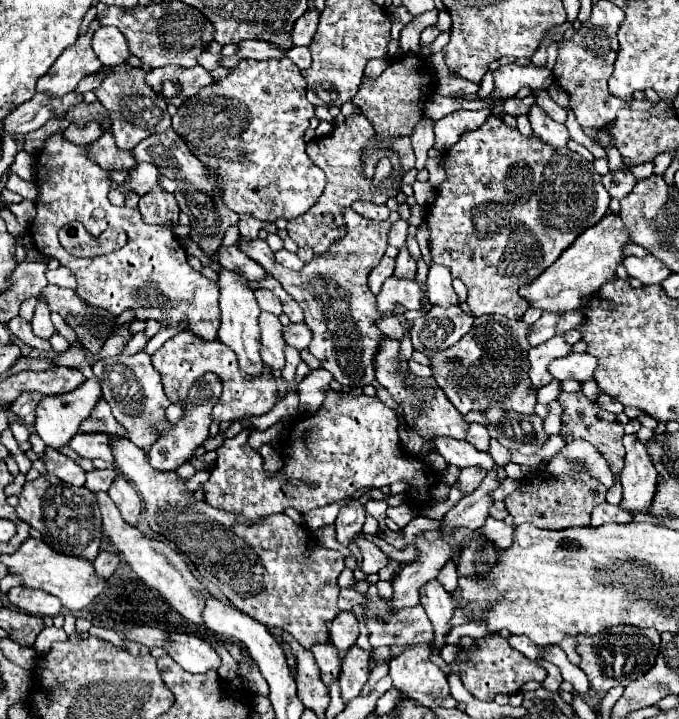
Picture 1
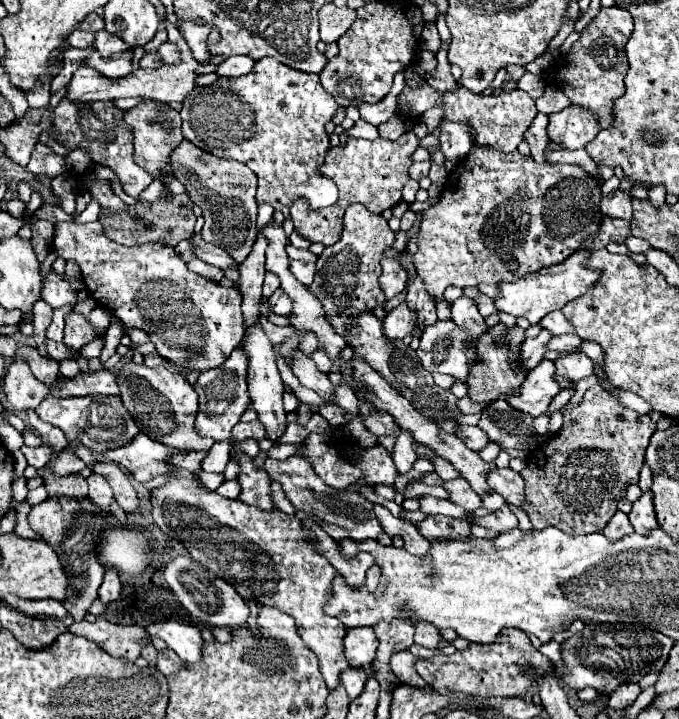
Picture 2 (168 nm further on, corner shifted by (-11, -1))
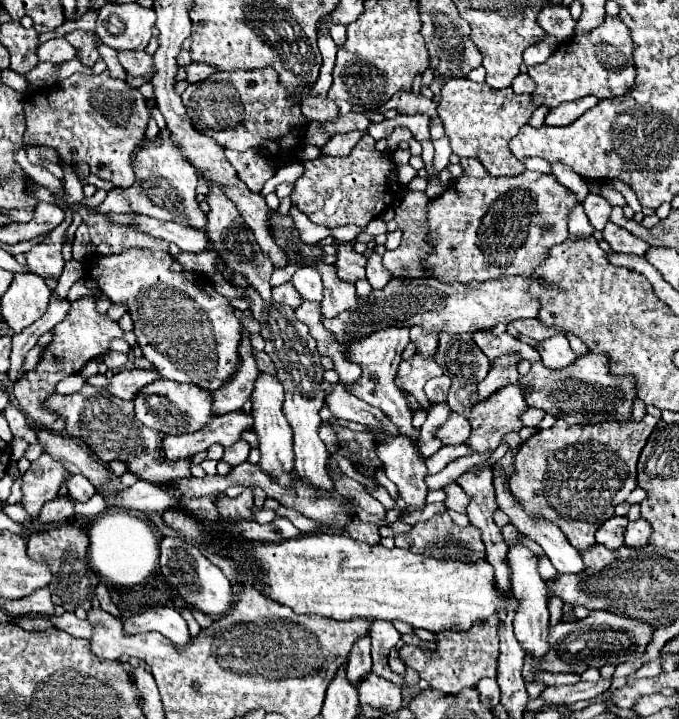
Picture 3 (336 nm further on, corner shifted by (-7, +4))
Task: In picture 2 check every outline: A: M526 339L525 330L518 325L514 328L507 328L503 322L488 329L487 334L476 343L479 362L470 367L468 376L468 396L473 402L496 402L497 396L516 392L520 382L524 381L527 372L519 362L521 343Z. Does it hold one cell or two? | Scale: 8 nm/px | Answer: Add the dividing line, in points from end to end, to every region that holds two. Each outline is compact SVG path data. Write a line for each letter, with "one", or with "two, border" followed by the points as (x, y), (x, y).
A: one

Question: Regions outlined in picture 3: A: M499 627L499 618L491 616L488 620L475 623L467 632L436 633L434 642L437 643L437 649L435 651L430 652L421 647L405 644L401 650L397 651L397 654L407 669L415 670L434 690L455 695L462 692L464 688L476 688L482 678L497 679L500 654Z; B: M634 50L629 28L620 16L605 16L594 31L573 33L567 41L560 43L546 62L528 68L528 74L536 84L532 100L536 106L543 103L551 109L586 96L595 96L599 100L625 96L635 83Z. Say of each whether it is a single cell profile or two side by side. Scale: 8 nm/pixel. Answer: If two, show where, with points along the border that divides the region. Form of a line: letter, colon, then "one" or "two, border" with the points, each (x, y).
A: one
B: one

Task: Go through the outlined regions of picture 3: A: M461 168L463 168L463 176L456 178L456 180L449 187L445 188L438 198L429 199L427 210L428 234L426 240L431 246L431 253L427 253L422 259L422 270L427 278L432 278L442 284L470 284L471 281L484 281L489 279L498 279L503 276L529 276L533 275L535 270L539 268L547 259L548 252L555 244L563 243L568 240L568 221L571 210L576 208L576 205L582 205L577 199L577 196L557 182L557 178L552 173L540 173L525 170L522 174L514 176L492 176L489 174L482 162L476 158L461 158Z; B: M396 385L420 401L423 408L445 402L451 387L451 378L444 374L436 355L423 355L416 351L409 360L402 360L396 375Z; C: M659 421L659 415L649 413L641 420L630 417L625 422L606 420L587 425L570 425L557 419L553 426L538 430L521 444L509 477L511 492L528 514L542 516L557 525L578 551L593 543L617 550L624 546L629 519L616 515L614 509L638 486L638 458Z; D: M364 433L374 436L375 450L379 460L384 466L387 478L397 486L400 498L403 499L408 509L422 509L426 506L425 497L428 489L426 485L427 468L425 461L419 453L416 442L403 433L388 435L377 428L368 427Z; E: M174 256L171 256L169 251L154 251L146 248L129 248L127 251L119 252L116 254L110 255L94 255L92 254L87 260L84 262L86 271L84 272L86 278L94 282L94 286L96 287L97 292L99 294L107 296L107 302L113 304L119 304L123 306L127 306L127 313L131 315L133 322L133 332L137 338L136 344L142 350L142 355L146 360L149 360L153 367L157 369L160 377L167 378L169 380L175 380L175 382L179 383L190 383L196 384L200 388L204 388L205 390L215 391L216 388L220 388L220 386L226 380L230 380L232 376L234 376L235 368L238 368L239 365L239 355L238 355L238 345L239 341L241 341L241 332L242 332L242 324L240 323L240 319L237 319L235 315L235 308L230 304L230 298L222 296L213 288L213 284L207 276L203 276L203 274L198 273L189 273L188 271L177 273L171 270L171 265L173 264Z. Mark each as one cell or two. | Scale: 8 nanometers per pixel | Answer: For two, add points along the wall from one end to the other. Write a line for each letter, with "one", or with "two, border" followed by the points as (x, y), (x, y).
A: one
B: two, border (443, 374), (430, 378), (423, 387), (429, 404)
C: two, border (616, 515), (607, 519), (598, 528), (594, 534), (596, 542)
D: one
E: one

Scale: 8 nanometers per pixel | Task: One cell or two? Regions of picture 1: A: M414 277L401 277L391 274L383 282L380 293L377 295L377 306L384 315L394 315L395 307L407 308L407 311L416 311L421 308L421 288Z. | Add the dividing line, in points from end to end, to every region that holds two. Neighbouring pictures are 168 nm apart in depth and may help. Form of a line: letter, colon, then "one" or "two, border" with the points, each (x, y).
A: one

